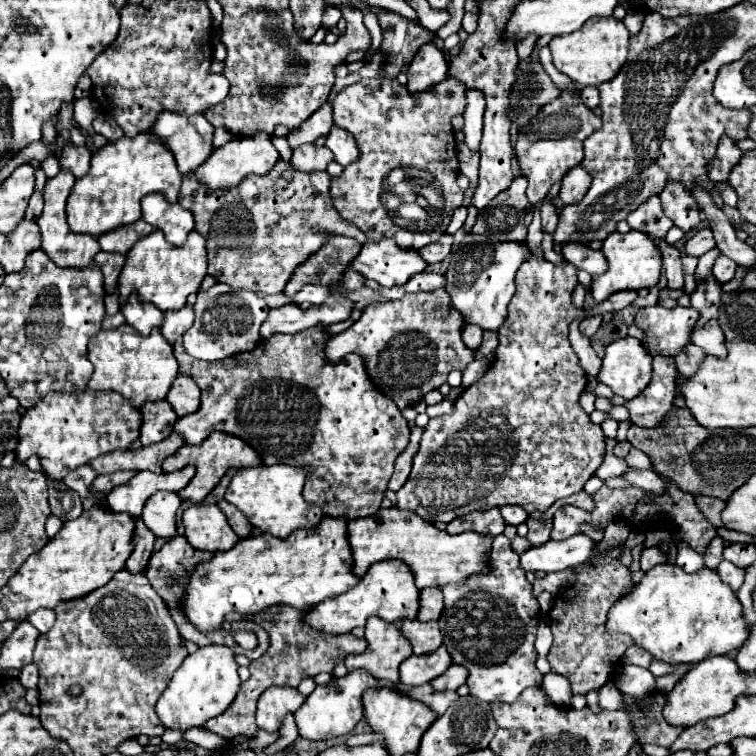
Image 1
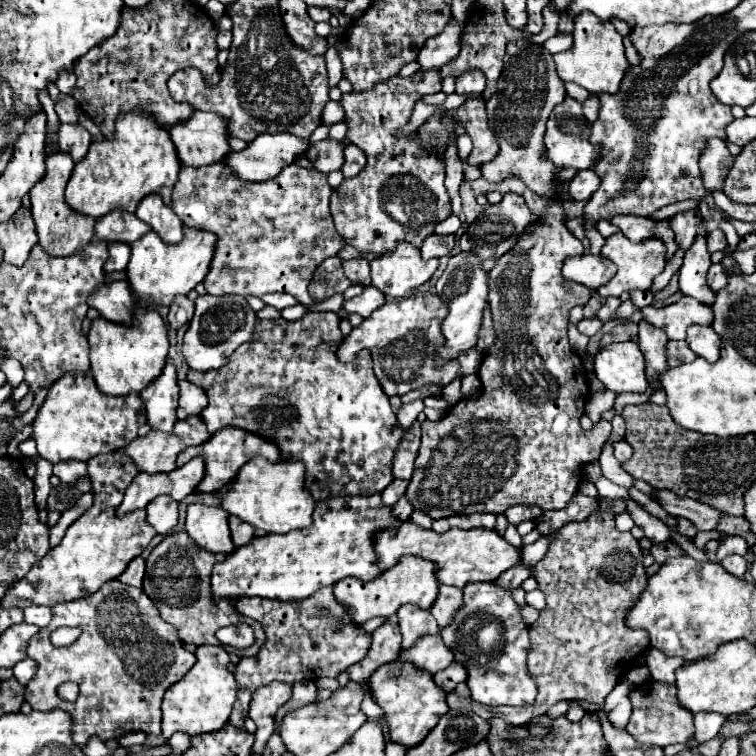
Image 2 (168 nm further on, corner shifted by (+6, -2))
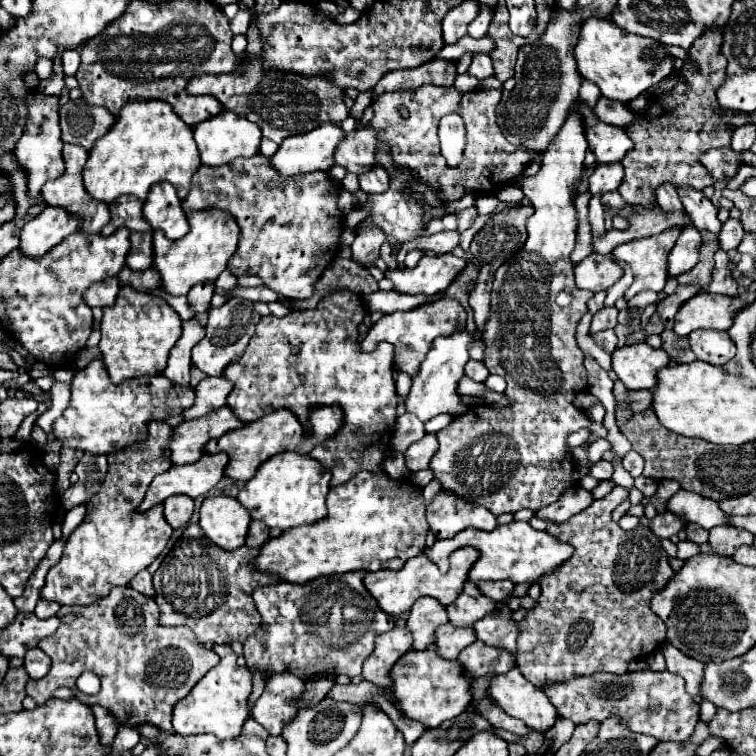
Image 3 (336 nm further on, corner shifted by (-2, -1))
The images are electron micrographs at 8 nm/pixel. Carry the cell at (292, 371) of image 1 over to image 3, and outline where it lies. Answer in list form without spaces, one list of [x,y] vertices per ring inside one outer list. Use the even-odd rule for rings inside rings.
[[[348,289],[322,297],[316,309],[290,311],[286,317],[262,317],[242,359],[230,365],[224,373],[226,379],[234,381],[234,391],[228,397],[228,407],[244,423],[252,423],[276,409],[290,409],[298,415],[302,423],[306,423],[312,403],[338,403],[344,409],[344,427],[336,433],[334,439],[320,443],[310,453],[314,459],[318,459],[324,467],[332,471],[332,487],[342,485],[362,469],[374,473],[382,471],[380,463],[384,453],[390,449],[390,437],[396,423],[398,397],[392,373],[394,347],[390,343],[380,342],[374,353],[364,353],[358,343],[358,325],[364,321],[364,317],[364,299]]]

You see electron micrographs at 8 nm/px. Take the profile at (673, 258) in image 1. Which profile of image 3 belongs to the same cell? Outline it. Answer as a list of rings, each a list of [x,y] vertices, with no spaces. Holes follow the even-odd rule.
[[[662,185],[662,189],[658,189],[658,193],[656,193],[656,201],[668,213],[670,211],[684,211],[674,185]]]

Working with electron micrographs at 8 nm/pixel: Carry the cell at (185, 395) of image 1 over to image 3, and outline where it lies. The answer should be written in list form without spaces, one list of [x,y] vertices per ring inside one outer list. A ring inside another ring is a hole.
[[[206,377],[204,381],[200,381],[200,385],[196,387],[196,403],[194,407],[186,409],[182,415],[184,419],[194,419],[194,417],[202,417],[214,409],[220,409],[226,405],[226,397],[232,393],[234,383],[226,381],[224,377]]]

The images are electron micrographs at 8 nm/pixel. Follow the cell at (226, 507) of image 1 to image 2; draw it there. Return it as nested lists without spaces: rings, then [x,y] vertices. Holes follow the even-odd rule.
[[[230,516],[230,530],[232,530],[232,540],[236,548],[248,544],[254,538],[254,528],[250,528],[246,522],[242,522],[238,516]]]

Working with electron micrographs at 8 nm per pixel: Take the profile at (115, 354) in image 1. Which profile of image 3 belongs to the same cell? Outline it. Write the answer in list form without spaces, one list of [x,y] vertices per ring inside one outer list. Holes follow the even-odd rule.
[[[124,285],[116,297],[116,303],[104,309],[100,331],[102,331],[102,339],[98,347],[104,355],[104,363],[110,373],[110,379],[114,383],[122,383],[124,379],[158,375],[166,369],[168,353],[178,341],[178,337],[182,335],[182,321],[178,313],[164,299],[150,293],[138,293],[130,285]],[[150,301],[154,301],[162,309],[160,321],[152,321],[144,313],[144,305]]]

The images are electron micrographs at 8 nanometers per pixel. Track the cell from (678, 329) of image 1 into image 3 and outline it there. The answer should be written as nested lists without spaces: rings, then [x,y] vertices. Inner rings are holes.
[[[700,291],[696,297],[686,301],[678,311],[674,331],[684,337],[694,329],[728,331],[734,313],[752,303],[754,303],[754,291],[746,291],[738,297],[712,295]]]

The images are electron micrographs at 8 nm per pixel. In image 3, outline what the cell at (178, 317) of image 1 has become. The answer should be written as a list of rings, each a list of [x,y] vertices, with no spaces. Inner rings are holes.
[[[210,283],[210,285],[194,285],[194,289],[190,289],[190,293],[188,293],[188,301],[190,301],[192,309],[196,313],[208,311],[212,293],[214,293],[214,283]]]

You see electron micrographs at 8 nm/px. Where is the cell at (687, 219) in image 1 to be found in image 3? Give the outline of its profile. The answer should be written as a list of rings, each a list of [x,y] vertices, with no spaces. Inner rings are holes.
[[[684,227],[680,239],[676,241],[668,257],[668,277],[676,279],[678,275],[688,273],[700,261],[700,255],[698,255],[700,245],[702,245],[700,233],[694,227]]]

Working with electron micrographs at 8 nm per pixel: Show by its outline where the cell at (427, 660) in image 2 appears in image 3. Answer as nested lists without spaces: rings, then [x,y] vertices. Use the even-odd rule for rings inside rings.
[[[450,623],[436,629],[438,655],[444,659],[458,659],[460,651],[476,641],[474,627],[454,627]]]

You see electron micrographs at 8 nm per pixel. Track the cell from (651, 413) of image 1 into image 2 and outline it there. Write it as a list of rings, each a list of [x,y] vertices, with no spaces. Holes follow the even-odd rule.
[[[640,322],[640,350],[646,358],[646,376],[648,376],[648,382],[654,390],[660,388],[658,382],[654,382],[654,378],[660,378],[660,374],[664,374],[670,366],[668,366],[668,358],[666,358],[666,334],[654,326],[650,326],[648,322]]]

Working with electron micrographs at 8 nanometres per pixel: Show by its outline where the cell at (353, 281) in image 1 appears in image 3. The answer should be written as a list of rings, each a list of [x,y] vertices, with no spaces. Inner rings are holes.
[[[358,229],[356,239],[350,245],[352,257],[362,261],[368,267],[378,259],[378,253],[384,241],[386,241],[386,235],[380,229]]]

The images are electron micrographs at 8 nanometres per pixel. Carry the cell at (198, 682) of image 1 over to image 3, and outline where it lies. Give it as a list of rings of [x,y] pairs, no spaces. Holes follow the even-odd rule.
[[[214,645],[212,649],[220,655],[220,663],[216,669],[210,669],[182,701],[178,701],[172,723],[178,735],[210,733],[218,739],[234,739],[242,733],[242,725],[250,717],[248,697],[252,693],[252,671],[236,663],[236,653],[230,645]]]

